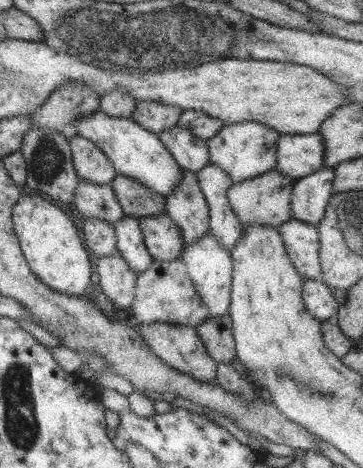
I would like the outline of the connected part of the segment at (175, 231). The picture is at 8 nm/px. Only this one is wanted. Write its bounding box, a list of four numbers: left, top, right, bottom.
[138,214,185,261]

